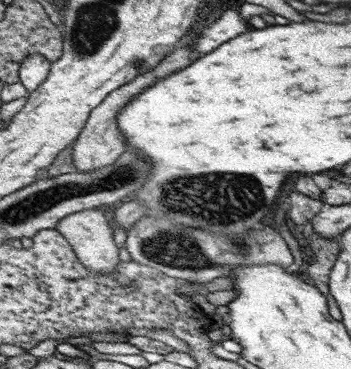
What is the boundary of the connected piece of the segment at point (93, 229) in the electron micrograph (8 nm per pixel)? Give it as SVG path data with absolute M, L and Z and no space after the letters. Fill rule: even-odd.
M86 209L67 214L57 221L55 229L66 239L85 270L97 272L98 275L110 275L117 270L119 250L114 244L109 216L104 209Z

